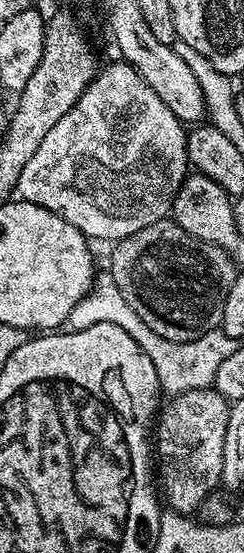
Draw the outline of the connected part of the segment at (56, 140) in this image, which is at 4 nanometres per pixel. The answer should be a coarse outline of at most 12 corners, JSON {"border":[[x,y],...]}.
{"border":[[125,62],[20,170],[87,238],[163,219],[187,129]]}

